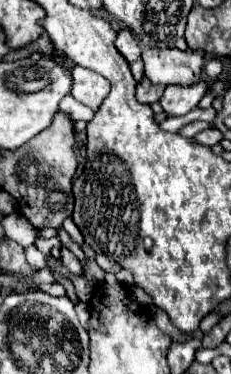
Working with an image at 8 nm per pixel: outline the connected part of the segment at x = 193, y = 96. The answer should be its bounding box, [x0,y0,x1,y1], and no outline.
[160,81,208,117]

